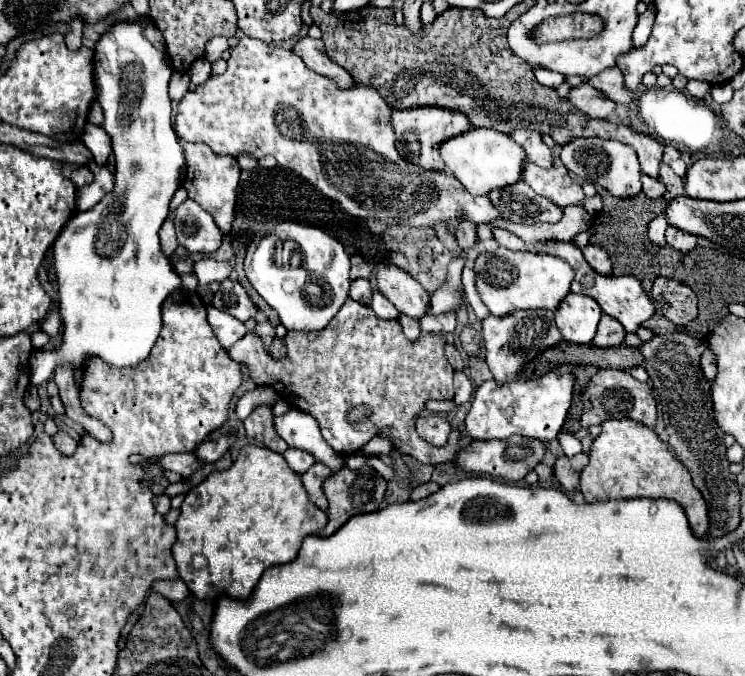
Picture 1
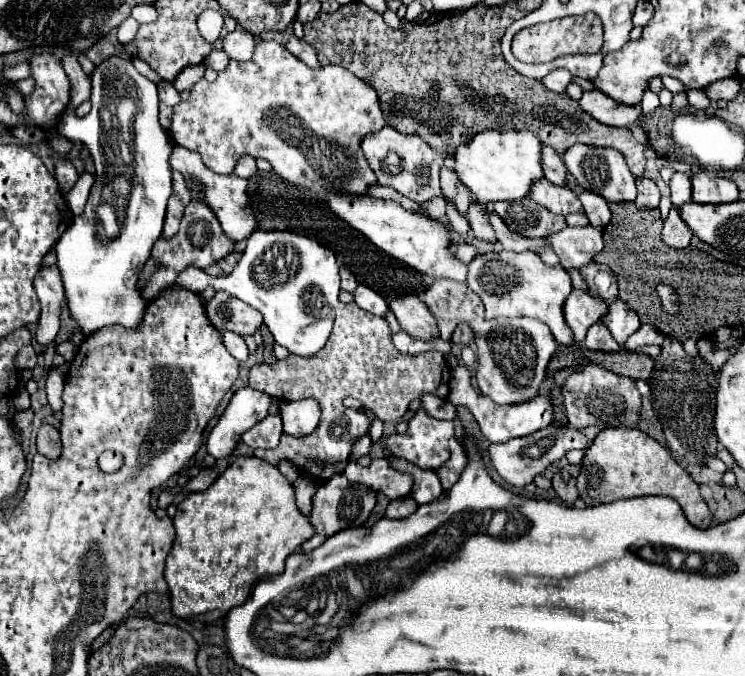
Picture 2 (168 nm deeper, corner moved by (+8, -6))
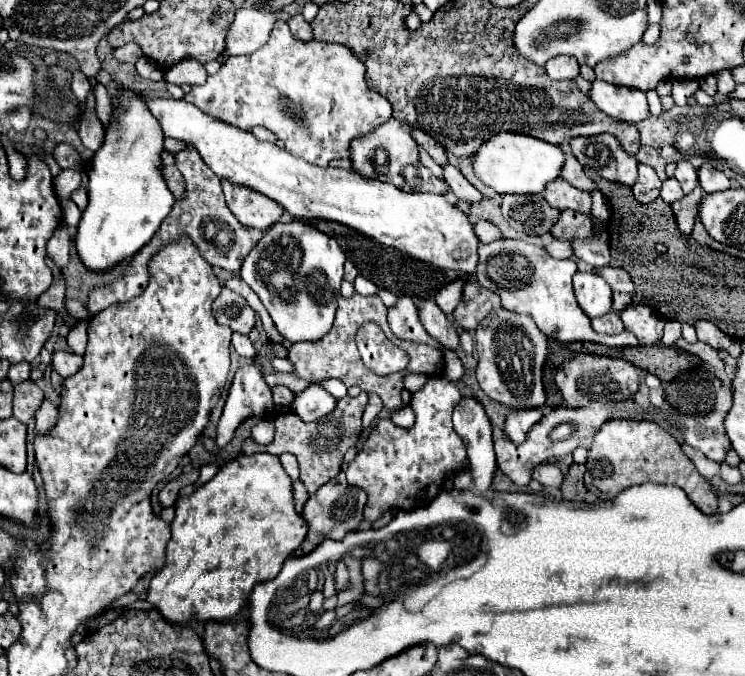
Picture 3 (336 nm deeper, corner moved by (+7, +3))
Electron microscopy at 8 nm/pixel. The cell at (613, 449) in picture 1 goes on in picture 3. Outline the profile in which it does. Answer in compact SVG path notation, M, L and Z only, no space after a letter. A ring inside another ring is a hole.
M609 419L593 439L587 459L585 487L599 499L611 499L623 489L639 483L667 483L685 489L693 505L705 515L717 513L717 495L711 485L699 475L695 465L683 453L677 439L653 421Z

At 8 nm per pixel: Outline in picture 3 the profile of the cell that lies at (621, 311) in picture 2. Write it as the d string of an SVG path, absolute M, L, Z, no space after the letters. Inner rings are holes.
M629 305L619 313L627 331L635 333L641 345L653 345L663 337L665 319L647 305Z

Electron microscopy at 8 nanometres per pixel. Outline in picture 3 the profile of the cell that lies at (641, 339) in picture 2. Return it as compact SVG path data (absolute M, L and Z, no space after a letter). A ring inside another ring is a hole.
M497 239L487 245L479 245L479 263L475 269L475 281L497 293L501 297L501 305L509 311L527 313L535 319L537 327L549 337L559 343L573 343L573 341L593 341L603 343L609 347L637 346L637 337L631 332L623 331L619 335L599 335L591 329L589 317L581 313L573 287L571 277L575 275L577 265L573 259L553 259L547 255L543 247L527 245L515 239Z

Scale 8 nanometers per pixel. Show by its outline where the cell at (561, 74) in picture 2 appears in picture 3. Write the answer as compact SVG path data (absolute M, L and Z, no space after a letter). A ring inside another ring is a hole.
M567 55L549 59L545 69L547 69L547 75L551 79L573 79L573 77L579 75L579 63L577 63L577 59L567 57Z

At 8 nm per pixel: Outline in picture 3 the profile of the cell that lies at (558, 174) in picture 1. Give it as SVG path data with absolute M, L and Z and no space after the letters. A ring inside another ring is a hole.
M563 179L549 181L543 191L543 197L551 207L555 207L559 211L563 211L563 209L573 209L577 213L591 211L591 195L587 191L581 191L573 185L569 185Z

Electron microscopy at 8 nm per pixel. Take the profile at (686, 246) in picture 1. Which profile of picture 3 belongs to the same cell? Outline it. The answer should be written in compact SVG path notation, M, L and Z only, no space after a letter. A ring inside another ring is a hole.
M695 187L689 195L671 203L675 221L677 221L677 229L685 235L689 235L691 229L693 229L693 223L695 223L695 217L697 217L697 205L699 205L701 197L703 197L703 189Z

